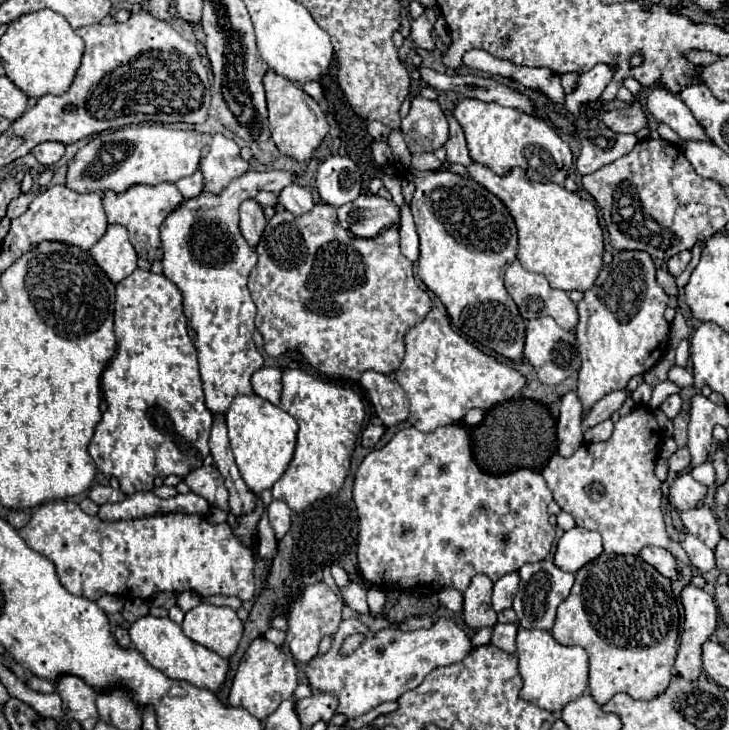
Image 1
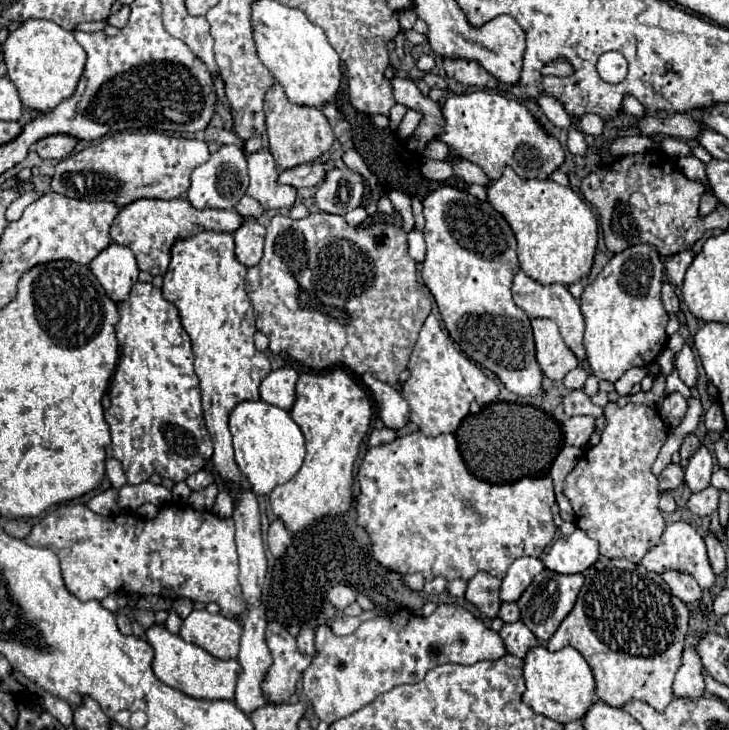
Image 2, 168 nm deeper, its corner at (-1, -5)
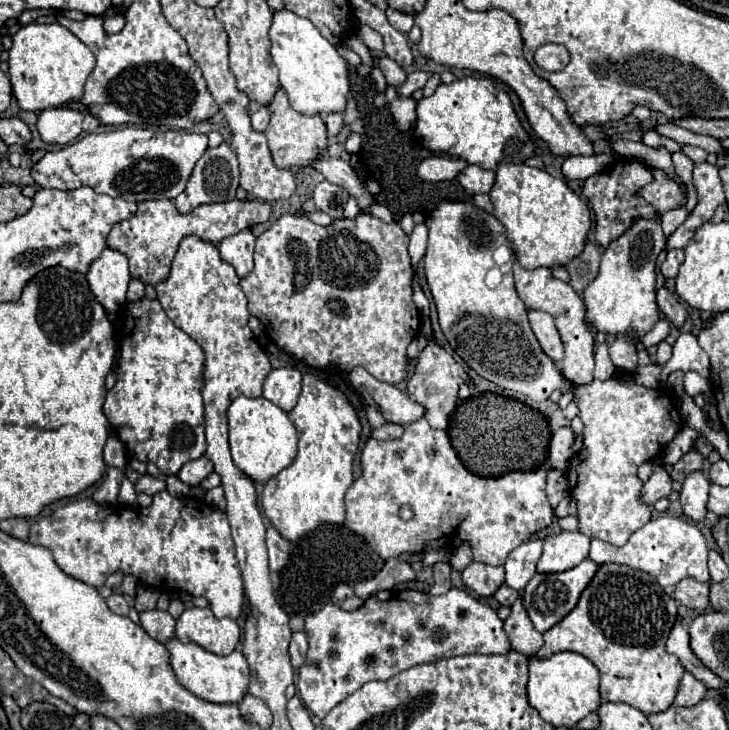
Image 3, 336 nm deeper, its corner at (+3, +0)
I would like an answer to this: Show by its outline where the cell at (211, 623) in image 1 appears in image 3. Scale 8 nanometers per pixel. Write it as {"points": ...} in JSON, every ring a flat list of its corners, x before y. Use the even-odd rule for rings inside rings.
{"points":[[191,607,177,619,175,637,181,643,197,643,199,647,215,653,229,655,239,643,241,629,233,619,215,619,211,609]]}

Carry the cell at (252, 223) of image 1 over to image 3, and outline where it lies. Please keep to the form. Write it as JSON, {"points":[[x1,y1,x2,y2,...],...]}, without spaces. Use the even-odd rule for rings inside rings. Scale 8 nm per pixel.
{"points":[[251,229,239,231,237,235,225,237,219,243,219,255,225,263,229,263,239,277,245,277,253,269,253,249,255,249,255,237]]}

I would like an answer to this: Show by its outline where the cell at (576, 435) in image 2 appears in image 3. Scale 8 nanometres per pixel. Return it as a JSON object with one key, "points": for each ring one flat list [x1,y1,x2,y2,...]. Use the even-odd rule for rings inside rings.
{"points":[[561,427,561,429,551,437,547,465,553,467,553,469,565,471,567,465,569,465,569,461,571,461,571,457,573,457,571,445,573,445,573,431,571,431,571,427]]}

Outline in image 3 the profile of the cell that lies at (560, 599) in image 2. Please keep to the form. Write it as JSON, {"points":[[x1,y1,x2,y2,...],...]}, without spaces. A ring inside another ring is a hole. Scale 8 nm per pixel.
{"points":[[585,559,581,565,577,565,569,571,563,571,563,573,535,573,523,591,525,607,527,607,527,613,529,613,535,629,545,633,555,623,559,623,565,615,569,615,571,609,577,605,583,589,589,585,593,575,597,573,597,569,599,569,599,563]]}

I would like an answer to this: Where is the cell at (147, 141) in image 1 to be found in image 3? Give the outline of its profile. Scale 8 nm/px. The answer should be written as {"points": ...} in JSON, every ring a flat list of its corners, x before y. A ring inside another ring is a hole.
{"points":[[129,125,103,133,89,133,59,151,45,153,31,167,31,177,39,187,67,191,89,185,99,193,135,203,139,203,139,199,175,199,185,189,191,171,205,149,207,135]]}

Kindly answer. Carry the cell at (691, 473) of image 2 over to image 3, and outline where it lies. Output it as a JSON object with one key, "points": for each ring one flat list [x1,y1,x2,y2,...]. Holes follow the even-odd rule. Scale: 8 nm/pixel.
{"points":[[691,473,681,489,681,507,683,515,691,521,703,521,707,515,707,499,709,499,709,481,703,473]]}

